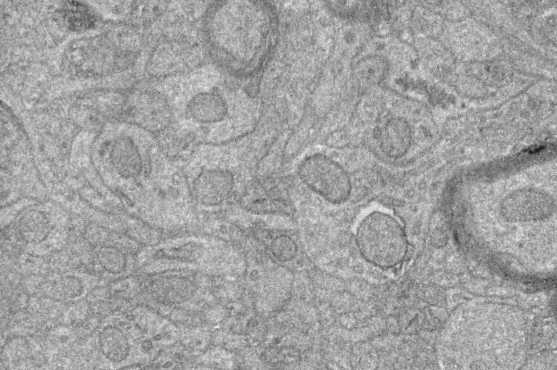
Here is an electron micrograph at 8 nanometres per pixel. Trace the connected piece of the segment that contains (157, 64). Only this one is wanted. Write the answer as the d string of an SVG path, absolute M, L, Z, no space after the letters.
M161 40L155 47L147 64L147 74L152 79L187 71L180 54L171 47L169 40Z

